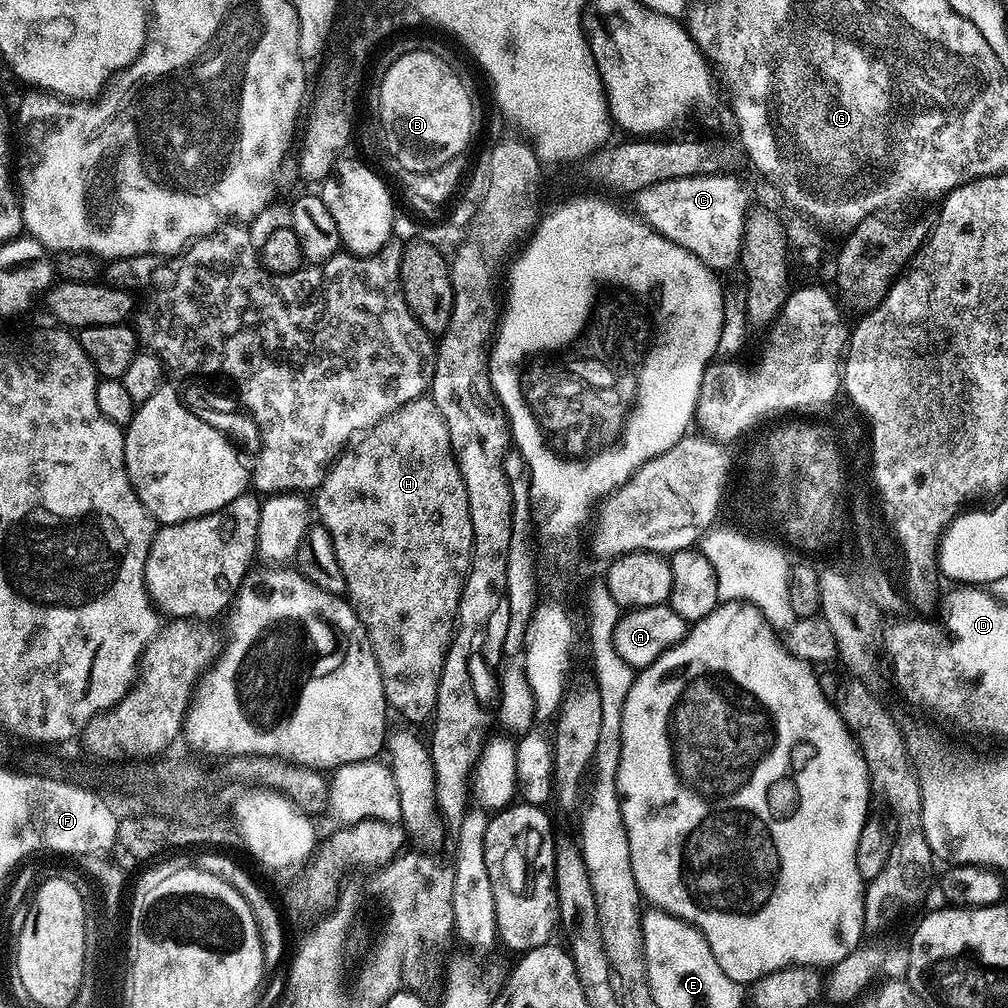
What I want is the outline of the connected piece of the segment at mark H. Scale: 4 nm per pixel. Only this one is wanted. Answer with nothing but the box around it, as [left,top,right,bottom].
[314,394,474,725]

